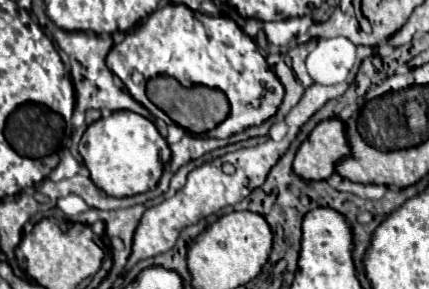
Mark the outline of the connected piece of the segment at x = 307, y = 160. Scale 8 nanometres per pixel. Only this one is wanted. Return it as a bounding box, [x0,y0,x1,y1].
[294,119,350,181]

